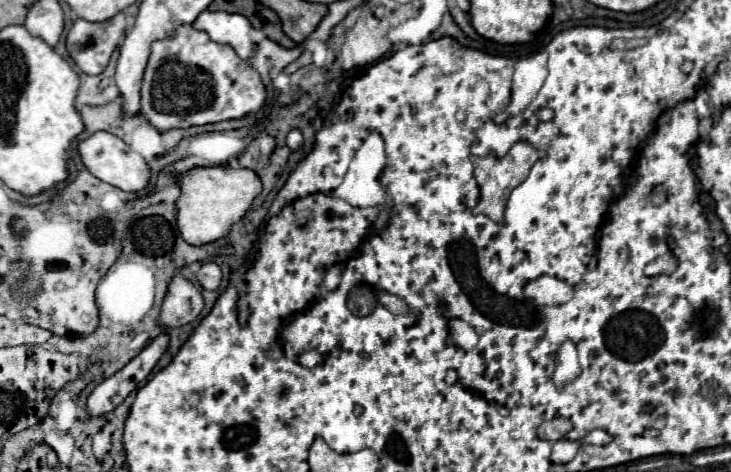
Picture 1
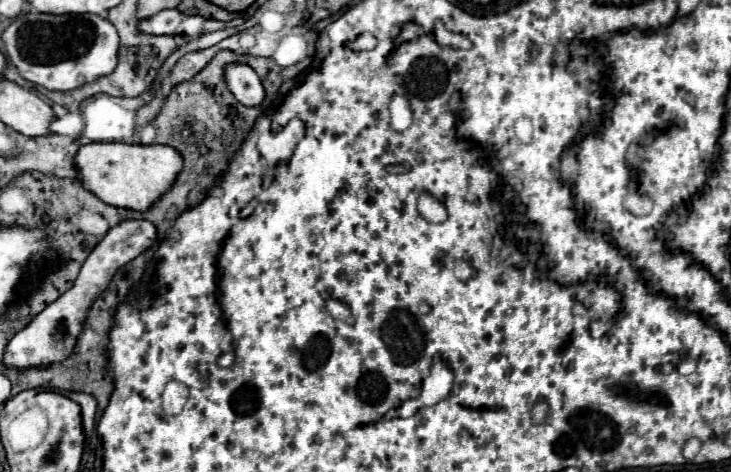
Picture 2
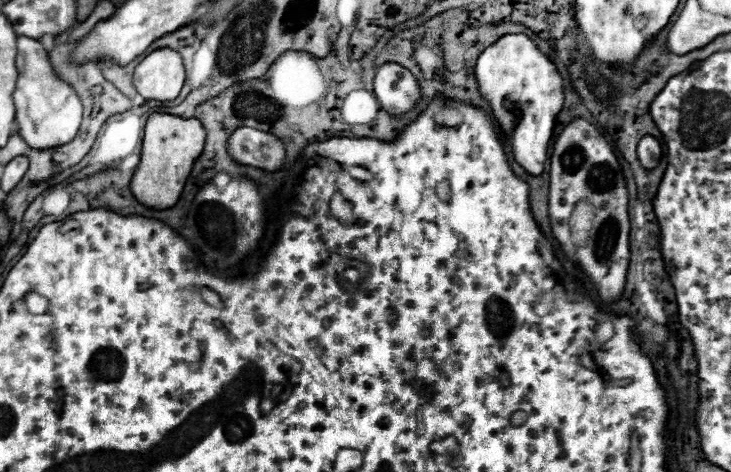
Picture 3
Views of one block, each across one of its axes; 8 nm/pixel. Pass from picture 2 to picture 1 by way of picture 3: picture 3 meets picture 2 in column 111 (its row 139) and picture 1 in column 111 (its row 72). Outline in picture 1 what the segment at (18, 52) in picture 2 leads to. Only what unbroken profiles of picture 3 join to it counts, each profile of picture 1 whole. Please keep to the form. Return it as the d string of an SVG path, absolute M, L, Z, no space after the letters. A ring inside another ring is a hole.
M122 12L104 22L74 20L66 34L66 50L84 74L96 76L108 66L110 56L120 44L124 32L126 18Z

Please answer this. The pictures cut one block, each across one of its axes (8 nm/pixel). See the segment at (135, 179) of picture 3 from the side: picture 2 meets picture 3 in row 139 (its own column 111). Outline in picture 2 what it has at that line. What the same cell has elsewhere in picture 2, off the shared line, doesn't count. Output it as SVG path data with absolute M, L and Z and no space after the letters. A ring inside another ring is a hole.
M94 142L78 150L76 166L82 176L84 188L94 192L102 202L116 208L146 212L154 202L158 202L166 192L172 190L178 174L184 168L184 160L182 154L172 146Z

